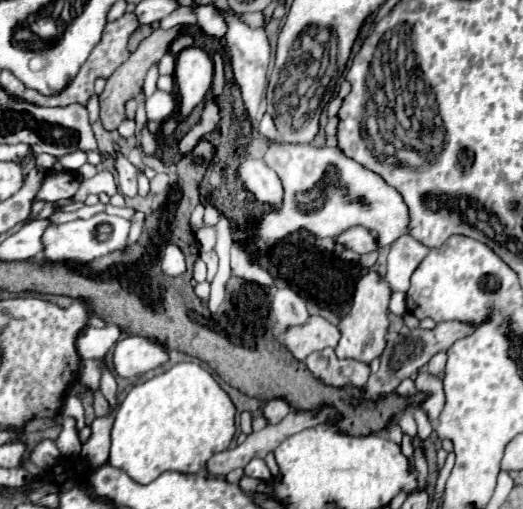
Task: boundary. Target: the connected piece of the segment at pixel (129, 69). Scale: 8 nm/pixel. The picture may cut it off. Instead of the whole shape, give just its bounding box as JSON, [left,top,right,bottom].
[98,27,180,131]

